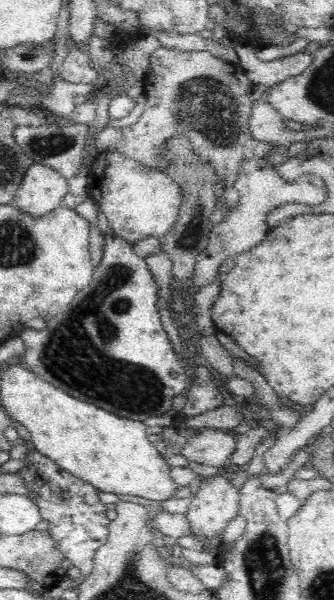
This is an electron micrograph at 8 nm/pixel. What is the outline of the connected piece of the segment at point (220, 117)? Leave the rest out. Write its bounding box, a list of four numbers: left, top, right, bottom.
[116,46,272,209]

